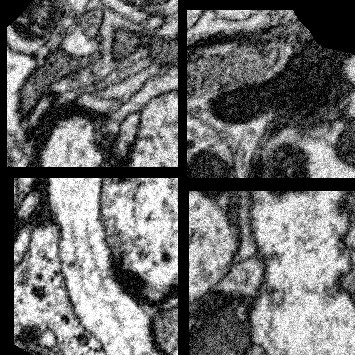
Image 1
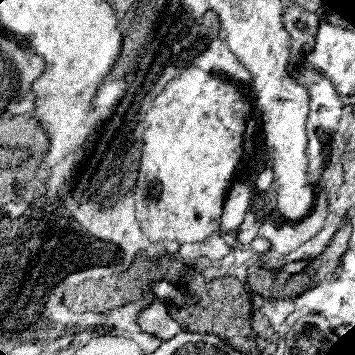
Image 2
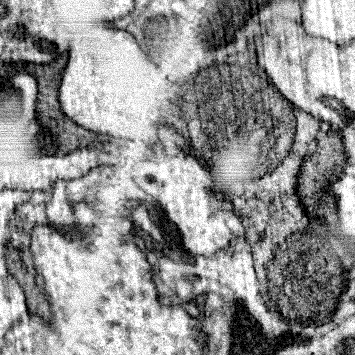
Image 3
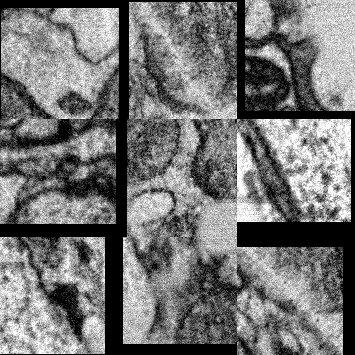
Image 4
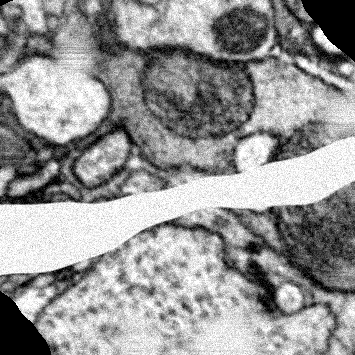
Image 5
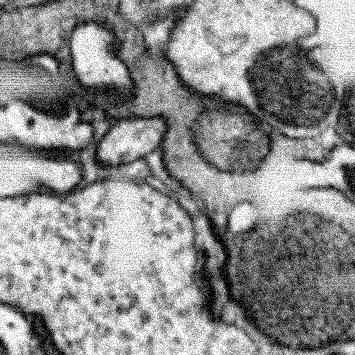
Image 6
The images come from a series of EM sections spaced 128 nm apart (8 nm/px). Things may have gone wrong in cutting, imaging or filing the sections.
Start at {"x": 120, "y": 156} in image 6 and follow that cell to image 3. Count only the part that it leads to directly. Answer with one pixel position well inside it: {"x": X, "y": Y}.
{"x": 41, "y": 173}

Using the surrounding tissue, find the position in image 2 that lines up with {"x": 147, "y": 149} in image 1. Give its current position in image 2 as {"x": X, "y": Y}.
{"x": 213, "y": 199}

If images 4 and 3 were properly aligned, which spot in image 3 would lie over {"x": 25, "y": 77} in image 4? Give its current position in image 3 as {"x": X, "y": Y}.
{"x": 267, "y": 69}

